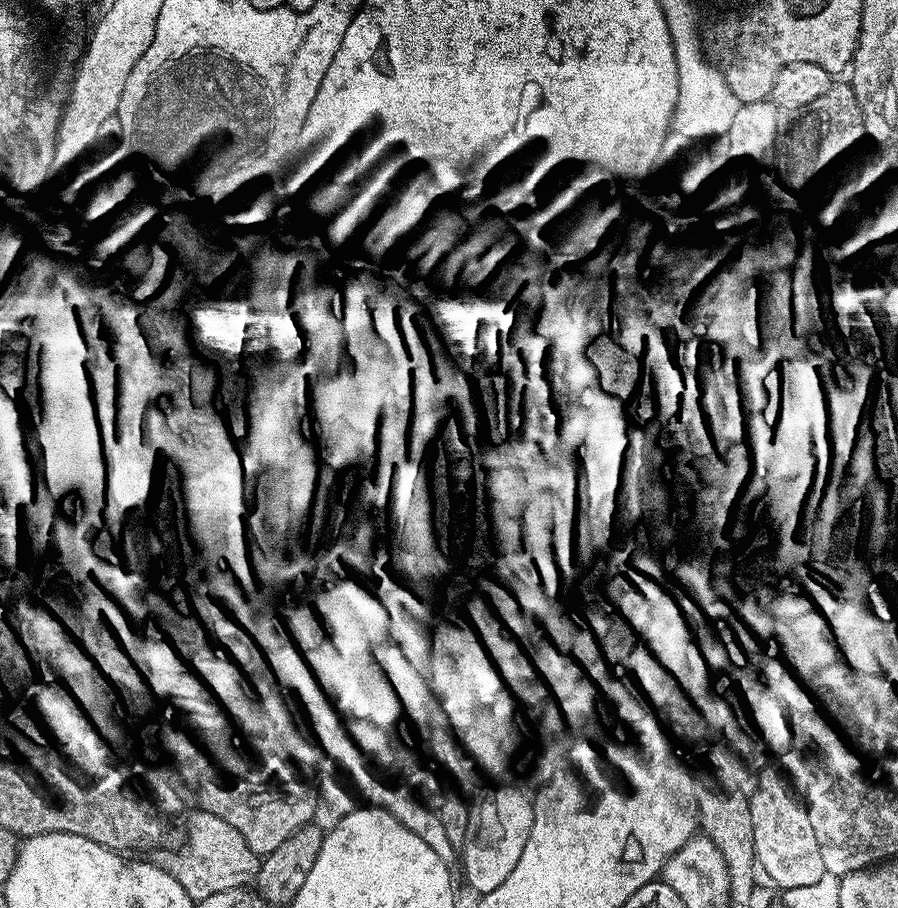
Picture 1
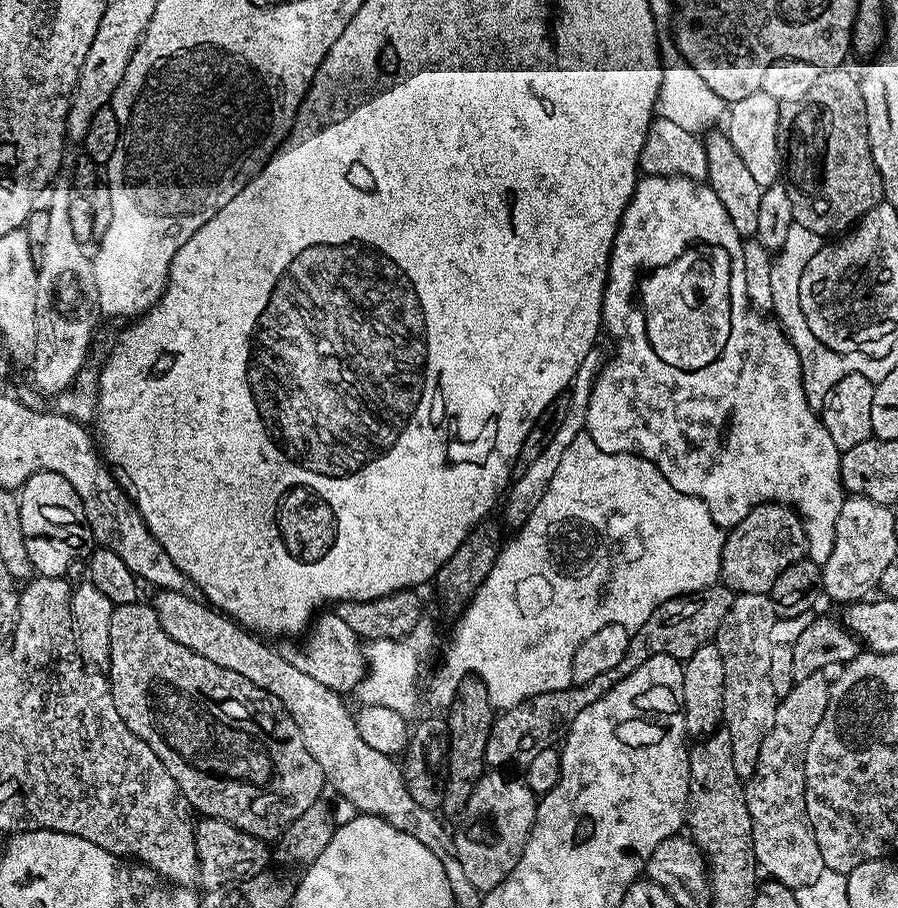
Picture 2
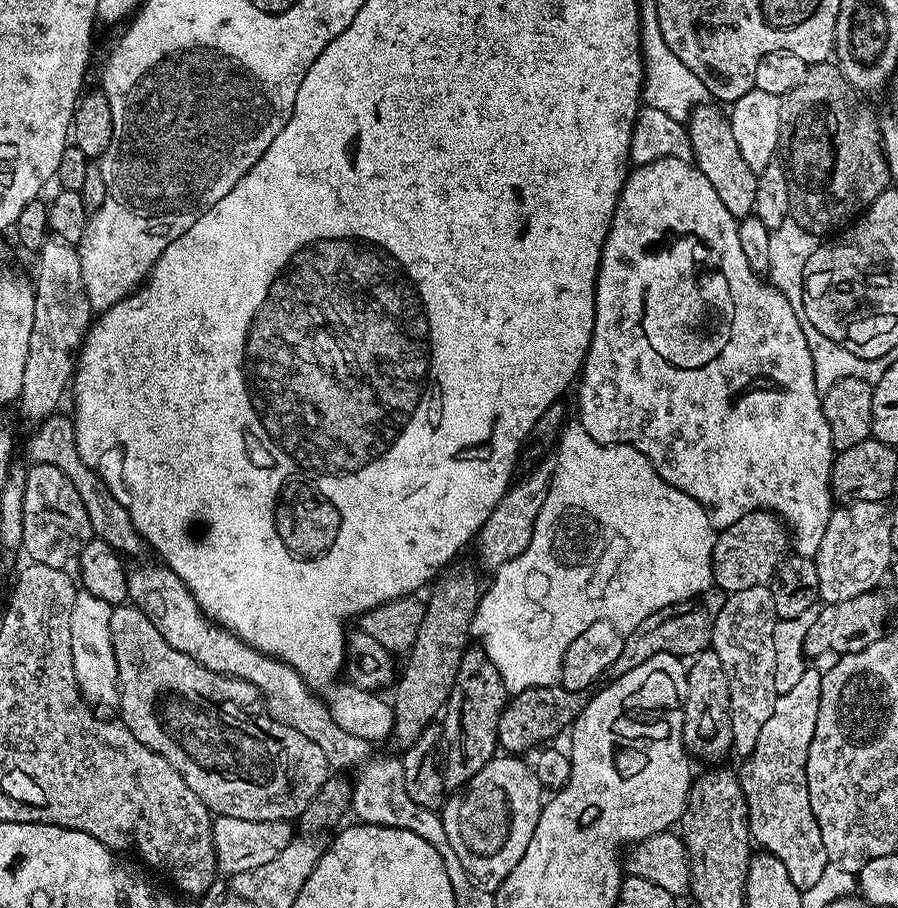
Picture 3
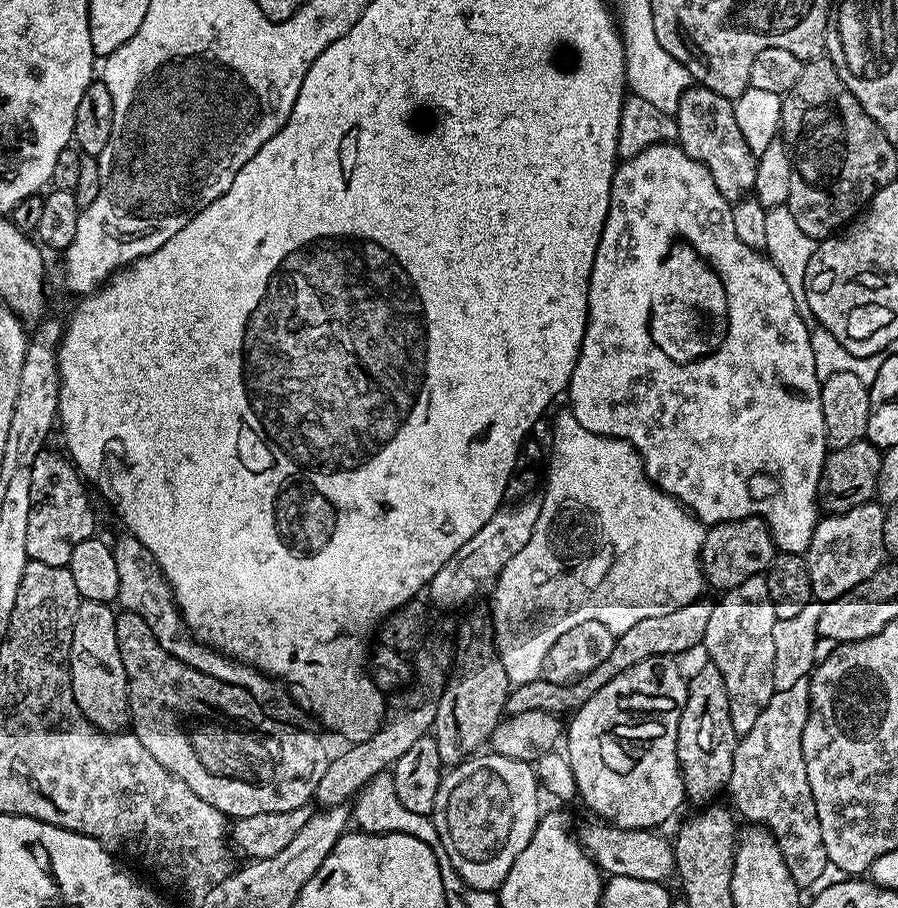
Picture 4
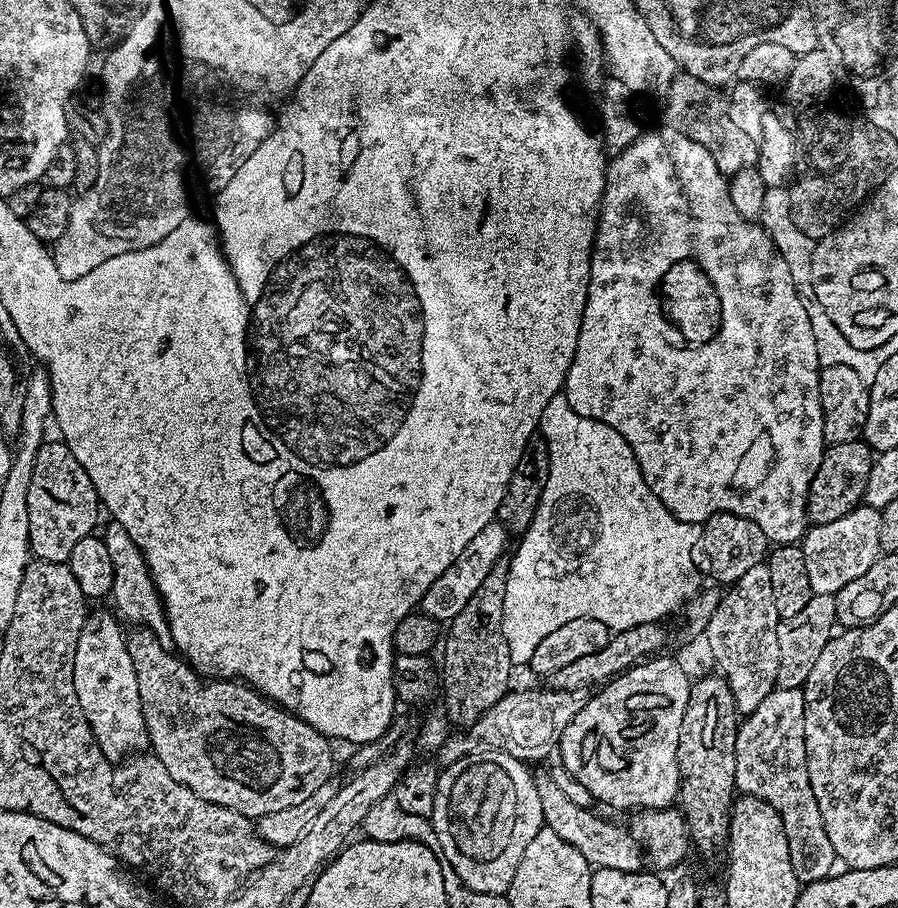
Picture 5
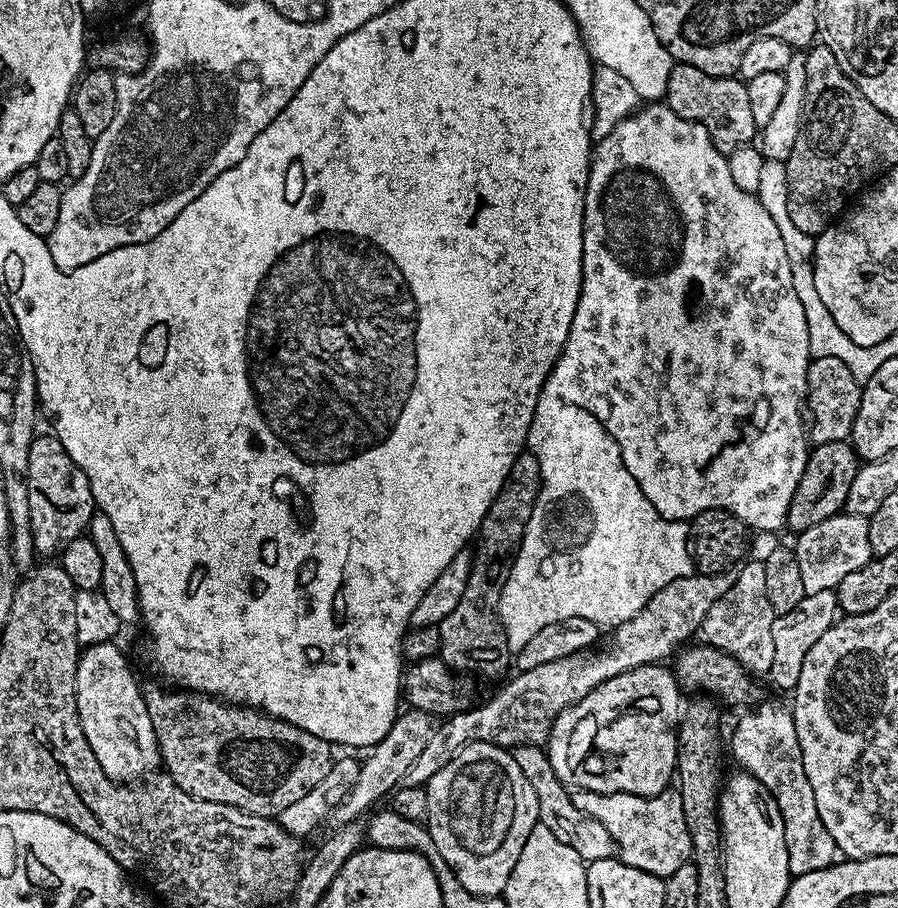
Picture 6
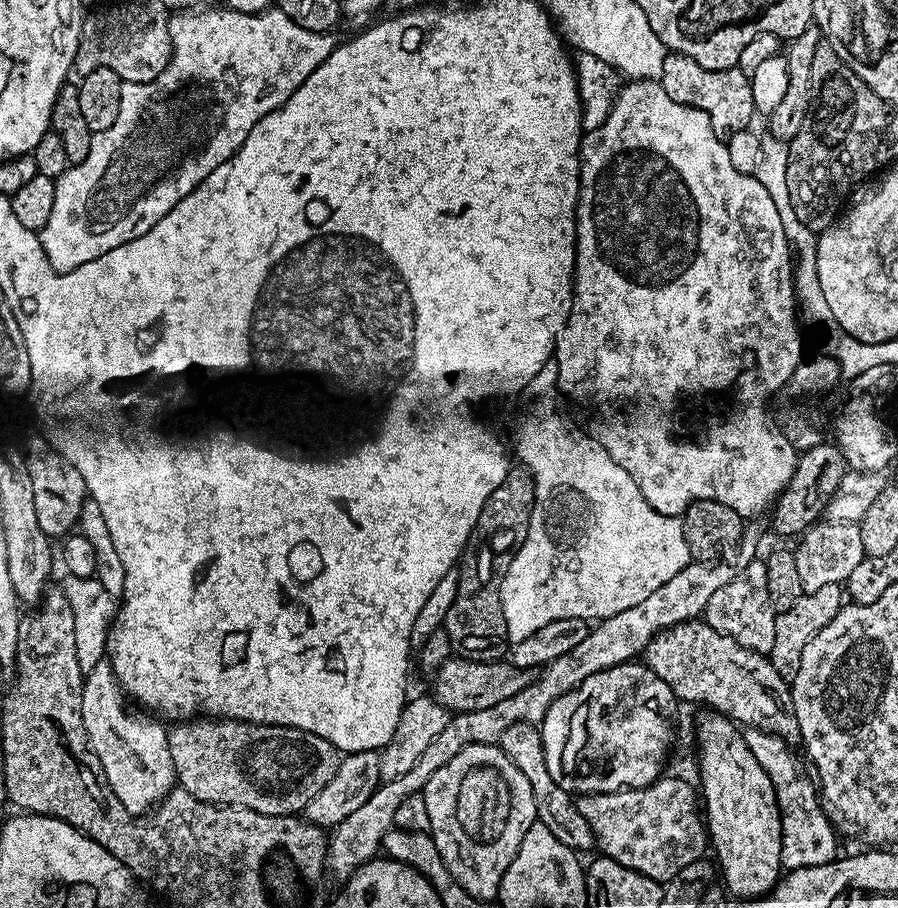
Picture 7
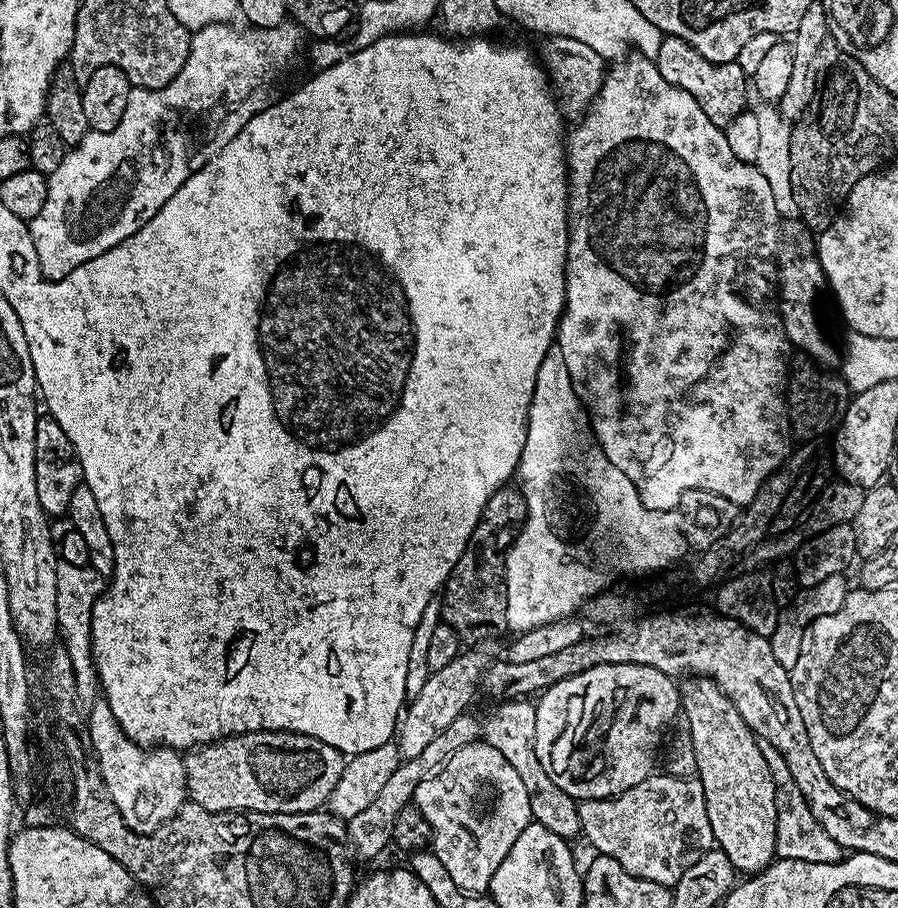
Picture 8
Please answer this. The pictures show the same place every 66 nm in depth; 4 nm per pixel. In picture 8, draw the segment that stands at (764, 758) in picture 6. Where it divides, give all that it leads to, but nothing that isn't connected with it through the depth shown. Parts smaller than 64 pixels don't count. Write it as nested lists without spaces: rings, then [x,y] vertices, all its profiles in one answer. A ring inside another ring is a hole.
[[[760,741],[760,753],[766,758],[766,766],[770,766],[770,778],[774,778],[774,806],[776,807],[776,856],[782,860],[798,862],[814,862],[815,864],[836,864],[842,858],[842,849],[826,830],[810,814],[810,806],[806,798],[802,798],[802,790],[794,782],[786,762],[782,762],[782,754],[770,746],[770,742]]]

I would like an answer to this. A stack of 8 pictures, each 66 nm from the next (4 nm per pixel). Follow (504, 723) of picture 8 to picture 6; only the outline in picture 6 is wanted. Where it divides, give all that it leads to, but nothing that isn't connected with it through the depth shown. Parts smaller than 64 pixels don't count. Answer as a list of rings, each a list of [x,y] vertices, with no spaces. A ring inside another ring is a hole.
[[[517,744],[514,755],[522,774],[526,774],[526,782],[530,782],[534,789],[534,798],[538,798],[539,823],[543,828],[550,830],[550,834],[554,834],[554,838],[558,838],[562,846],[570,846],[570,850],[586,862],[613,859],[614,845],[610,834],[602,826],[602,822],[574,806],[569,785],[561,782],[558,774],[554,774],[554,766],[550,766],[547,751],[535,744]]]

